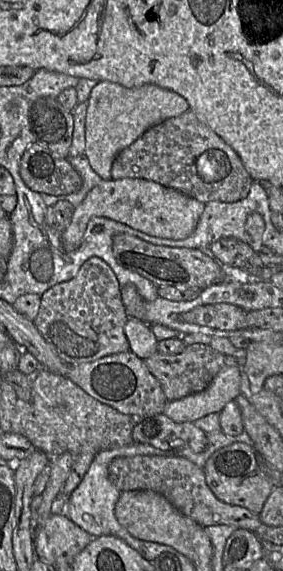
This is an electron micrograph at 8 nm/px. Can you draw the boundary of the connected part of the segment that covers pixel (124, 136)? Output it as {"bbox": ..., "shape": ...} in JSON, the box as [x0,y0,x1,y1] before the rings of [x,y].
{"bbox":[85,81,189,180],"shape":[[[99,81],[87,101],[85,150],[92,169],[103,179],[110,180],[116,156],[151,127],[177,117],[189,110],[185,98],[154,84],[127,88],[109,81]]]}

